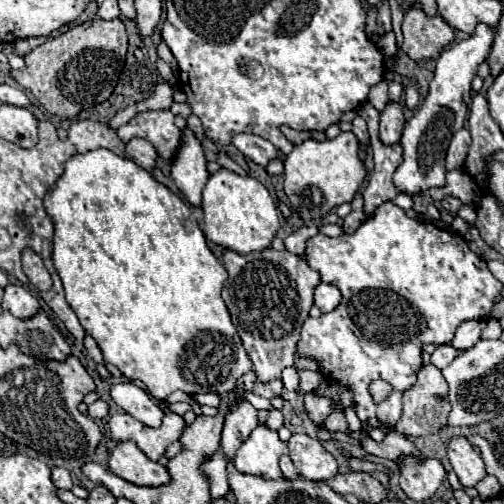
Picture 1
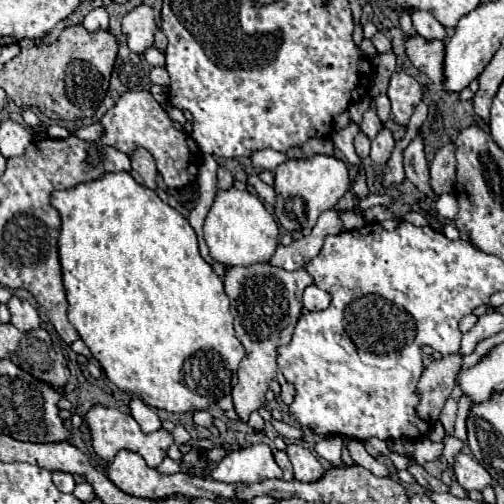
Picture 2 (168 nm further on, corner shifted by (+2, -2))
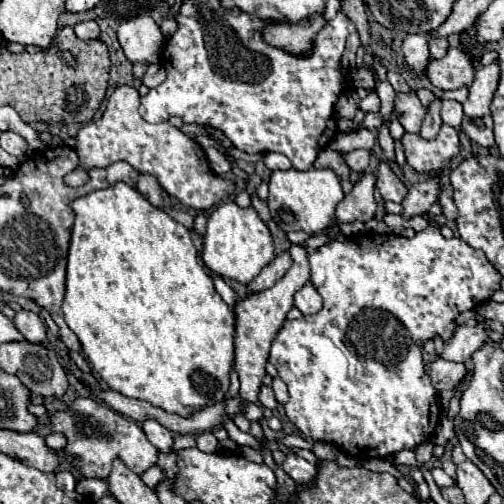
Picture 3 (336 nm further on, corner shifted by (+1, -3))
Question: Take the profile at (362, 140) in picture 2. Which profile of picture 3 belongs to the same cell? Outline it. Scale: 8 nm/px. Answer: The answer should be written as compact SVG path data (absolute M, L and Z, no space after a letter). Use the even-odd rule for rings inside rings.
M355 149L355 151L345 153L345 163L347 163L353 171L363 173L365 167L369 165L369 157L371 157L371 151L367 151L367 149Z

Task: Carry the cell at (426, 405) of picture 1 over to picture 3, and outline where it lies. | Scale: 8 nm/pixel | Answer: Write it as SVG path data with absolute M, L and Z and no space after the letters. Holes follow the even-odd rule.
M437 357L431 365L429 365L429 377L435 389L453 389L467 373L467 367L463 363L455 363L455 361L445 361L441 357Z

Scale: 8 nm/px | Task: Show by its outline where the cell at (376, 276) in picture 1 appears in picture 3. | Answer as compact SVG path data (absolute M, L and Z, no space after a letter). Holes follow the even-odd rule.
M429 225L425 231L419 231L411 239L401 237L401 235L375 235L371 239L357 237L357 239L345 239L345 241L333 239L333 241L317 247L313 253L309 253L309 263L311 263L311 283L323 297L323 309L315 315L305 315L299 321L297 319L285 321L285 325L273 339L271 353L269 353L269 361L277 367L279 377L289 387L289 401L285 403L285 413L291 419L291 423L295 423L295 427L305 437L309 437L313 441L333 443L333 445L341 447L341 451L345 451L347 455L357 457L357 459L391 457L393 453L397 453L401 449L415 449L417 445L429 441L435 427L439 425L441 407L437 401L437 391L433 389L431 379L423 371L423 357L421 357L423 343L433 337L443 337L443 341L453 337L453 329L457 327L455 319L459 317L459 313L465 313L465 311L477 307L479 303L491 299L491 295L501 287L501 279L503 279L501 273L497 273L495 265L485 257L485 253L469 247L461 237L445 239L439 233L439 227L435 227L435 225Z

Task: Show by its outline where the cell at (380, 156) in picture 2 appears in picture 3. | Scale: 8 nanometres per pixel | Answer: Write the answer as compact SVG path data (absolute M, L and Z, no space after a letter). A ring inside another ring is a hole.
M379 161L377 165L377 189L385 201L395 201L395 203L401 203L407 193L407 187L391 171L387 161Z

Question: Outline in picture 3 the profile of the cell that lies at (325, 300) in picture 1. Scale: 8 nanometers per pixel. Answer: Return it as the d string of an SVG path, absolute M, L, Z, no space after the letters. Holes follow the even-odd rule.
M307 283L303 289L299 289L295 293L295 307L303 313L303 315L313 315L317 311L321 311L321 295L317 293L317 289L313 289L311 283Z

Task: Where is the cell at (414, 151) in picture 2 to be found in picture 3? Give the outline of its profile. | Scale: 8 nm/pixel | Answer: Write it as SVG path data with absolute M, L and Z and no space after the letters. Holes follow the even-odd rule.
M439 99L429 105L427 115L425 115L425 119L423 119L423 125L421 125L421 133L419 133L423 139L433 139L433 137L437 137L441 125L443 125L441 115L439 115L439 109L441 109L441 101L439 101Z

